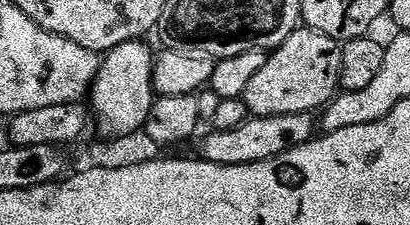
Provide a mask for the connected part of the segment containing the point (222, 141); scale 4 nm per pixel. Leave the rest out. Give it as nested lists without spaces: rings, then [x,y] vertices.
[[[290,113],[278,117],[250,117],[238,129],[229,131],[213,130],[204,140],[201,138],[199,158],[214,165],[250,165],[258,161],[266,161],[294,149],[298,145],[308,143],[318,131],[318,119],[312,113]]]

